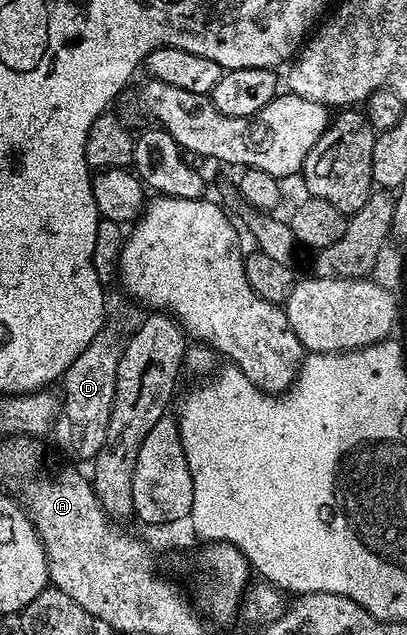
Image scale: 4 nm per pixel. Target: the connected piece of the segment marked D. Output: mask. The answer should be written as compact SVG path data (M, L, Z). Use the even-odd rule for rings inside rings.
M122 299L106 309L101 330L61 377L63 392L53 437L69 455L80 456L87 462L94 461L101 446L105 446L105 434L109 434L109 414L113 410L113 394L117 386L117 362L121 362L125 346L133 334L137 334L145 319L144 309L138 303Z

